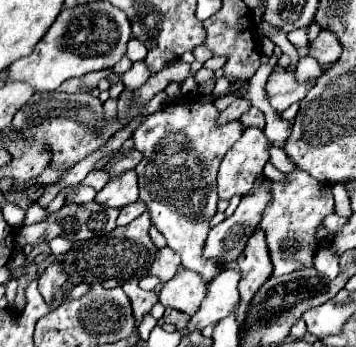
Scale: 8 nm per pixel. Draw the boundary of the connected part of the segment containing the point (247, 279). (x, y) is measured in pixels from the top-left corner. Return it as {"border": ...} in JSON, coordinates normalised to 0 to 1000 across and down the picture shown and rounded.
{"border":[[[719,657],[719,669],[697,686],[697,703],[685,715],[685,726],[674,732],[674,744],[663,749],[669,778],[680,784],[680,807],[674,807],[674,888],[663,899],[669,928],[685,922],[691,888],[697,888],[697,865],[708,865],[708,853],[719,847],[719,836],[753,807],[753,795],[764,790],[764,755],[753,738],[753,709],[747,709],[747,686],[742,686],[742,663]]]}

